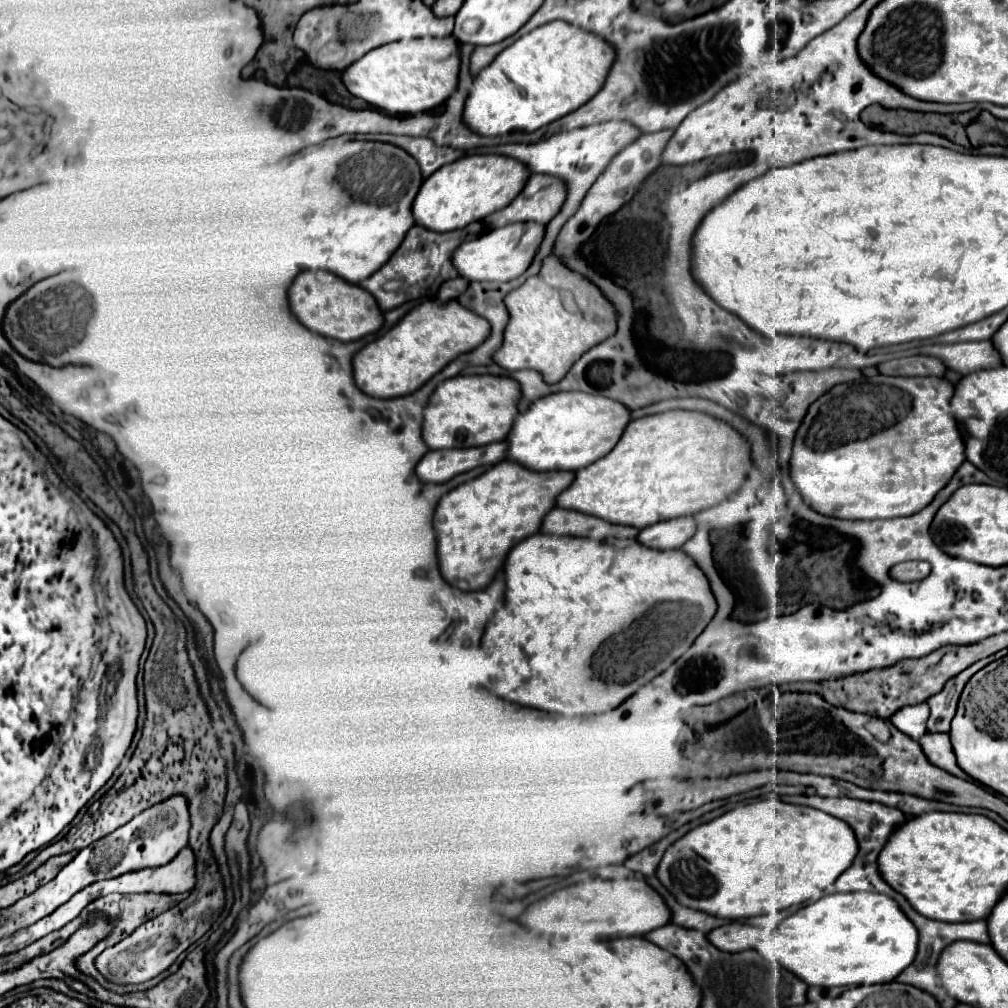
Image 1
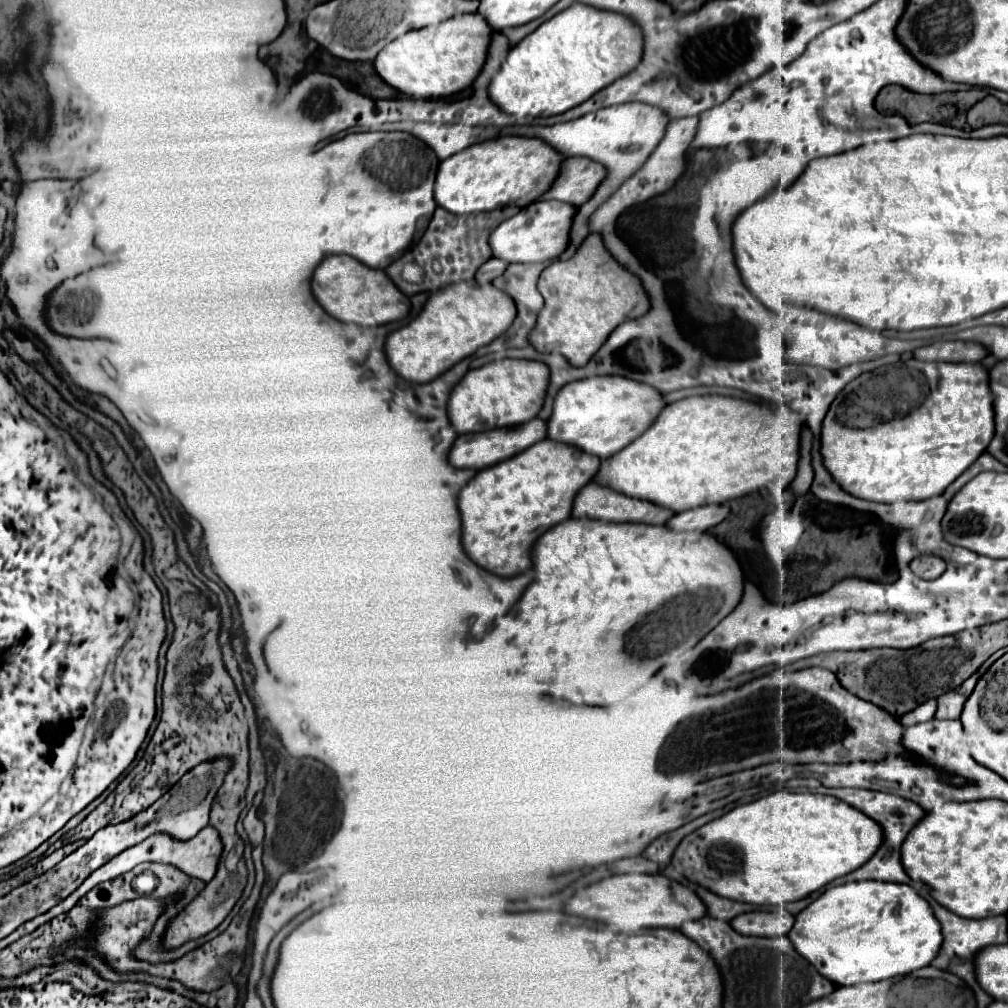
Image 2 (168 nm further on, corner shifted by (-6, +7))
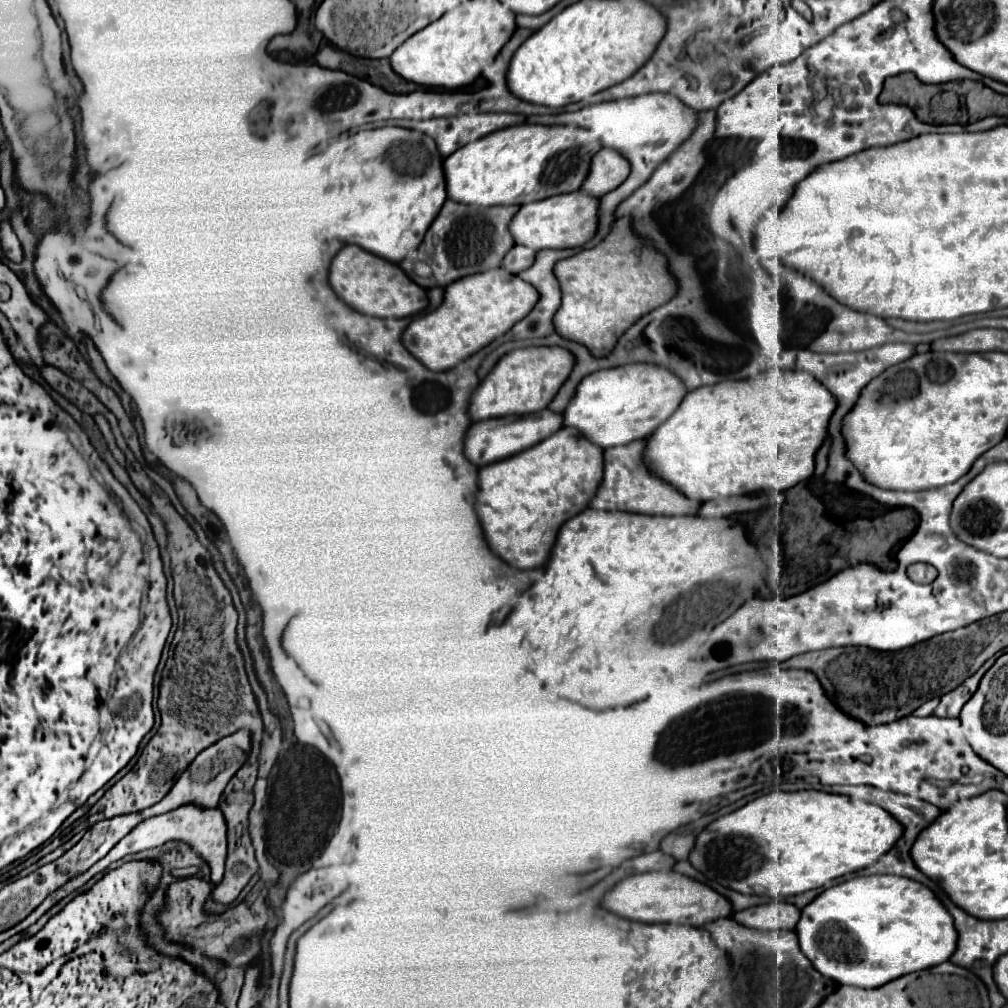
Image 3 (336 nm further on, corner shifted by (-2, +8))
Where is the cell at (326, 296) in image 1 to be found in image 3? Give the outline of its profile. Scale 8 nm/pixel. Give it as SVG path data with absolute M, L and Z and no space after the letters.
M345 246L331 262L331 272L329 272L329 282L337 296L345 300L351 308L357 312L377 316L377 318L407 318L415 316L423 308L427 308L429 298L427 290L417 286L403 270L399 264L385 262L379 256L373 256L371 252L365 252L361 248Z

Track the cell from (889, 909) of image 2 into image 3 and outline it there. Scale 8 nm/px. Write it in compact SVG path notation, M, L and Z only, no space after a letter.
M865 874L845 880L821 892L811 904L801 910L801 920L795 926L799 946L809 956L817 972L839 984L857 988L879 988L899 976L927 970L947 962L957 948L957 930L953 916L933 890L921 882L893 874Z

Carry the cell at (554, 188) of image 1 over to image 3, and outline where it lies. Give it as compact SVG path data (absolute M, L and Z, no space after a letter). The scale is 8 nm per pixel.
M605 148L593 158L591 172L581 190L599 198L605 196L605 192L617 188L625 176L629 176L629 160L625 160L625 156L621 158L621 154L613 152L613 148Z

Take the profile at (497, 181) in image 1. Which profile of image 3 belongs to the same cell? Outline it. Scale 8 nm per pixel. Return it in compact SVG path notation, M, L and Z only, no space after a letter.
M543 124L509 126L469 142L445 158L447 196L461 204L521 206L555 194L575 192L589 174L589 164L599 150L601 140L593 140L583 128L549 128Z

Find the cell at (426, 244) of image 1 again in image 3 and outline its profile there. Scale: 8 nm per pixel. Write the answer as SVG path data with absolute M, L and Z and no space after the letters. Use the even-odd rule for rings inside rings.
M447 200L427 230L427 236L419 250L407 256L401 262L401 268L413 274L415 262L427 262L433 270L431 278L417 278L423 288L445 288L447 284L477 272L487 272L491 268L499 268L505 252L513 248L513 240L509 240L509 220L517 214L519 206L493 206L493 208L477 208L471 204L457 204L455 200ZM489 214L489 218L487 218Z

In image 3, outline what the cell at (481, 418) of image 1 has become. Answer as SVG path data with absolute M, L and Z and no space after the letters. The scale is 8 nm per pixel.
M529 346L505 354L493 372L479 384L471 398L471 418L473 422L499 418L499 416L519 416L543 410L559 392L561 384L569 378L573 370L573 354L561 346Z

